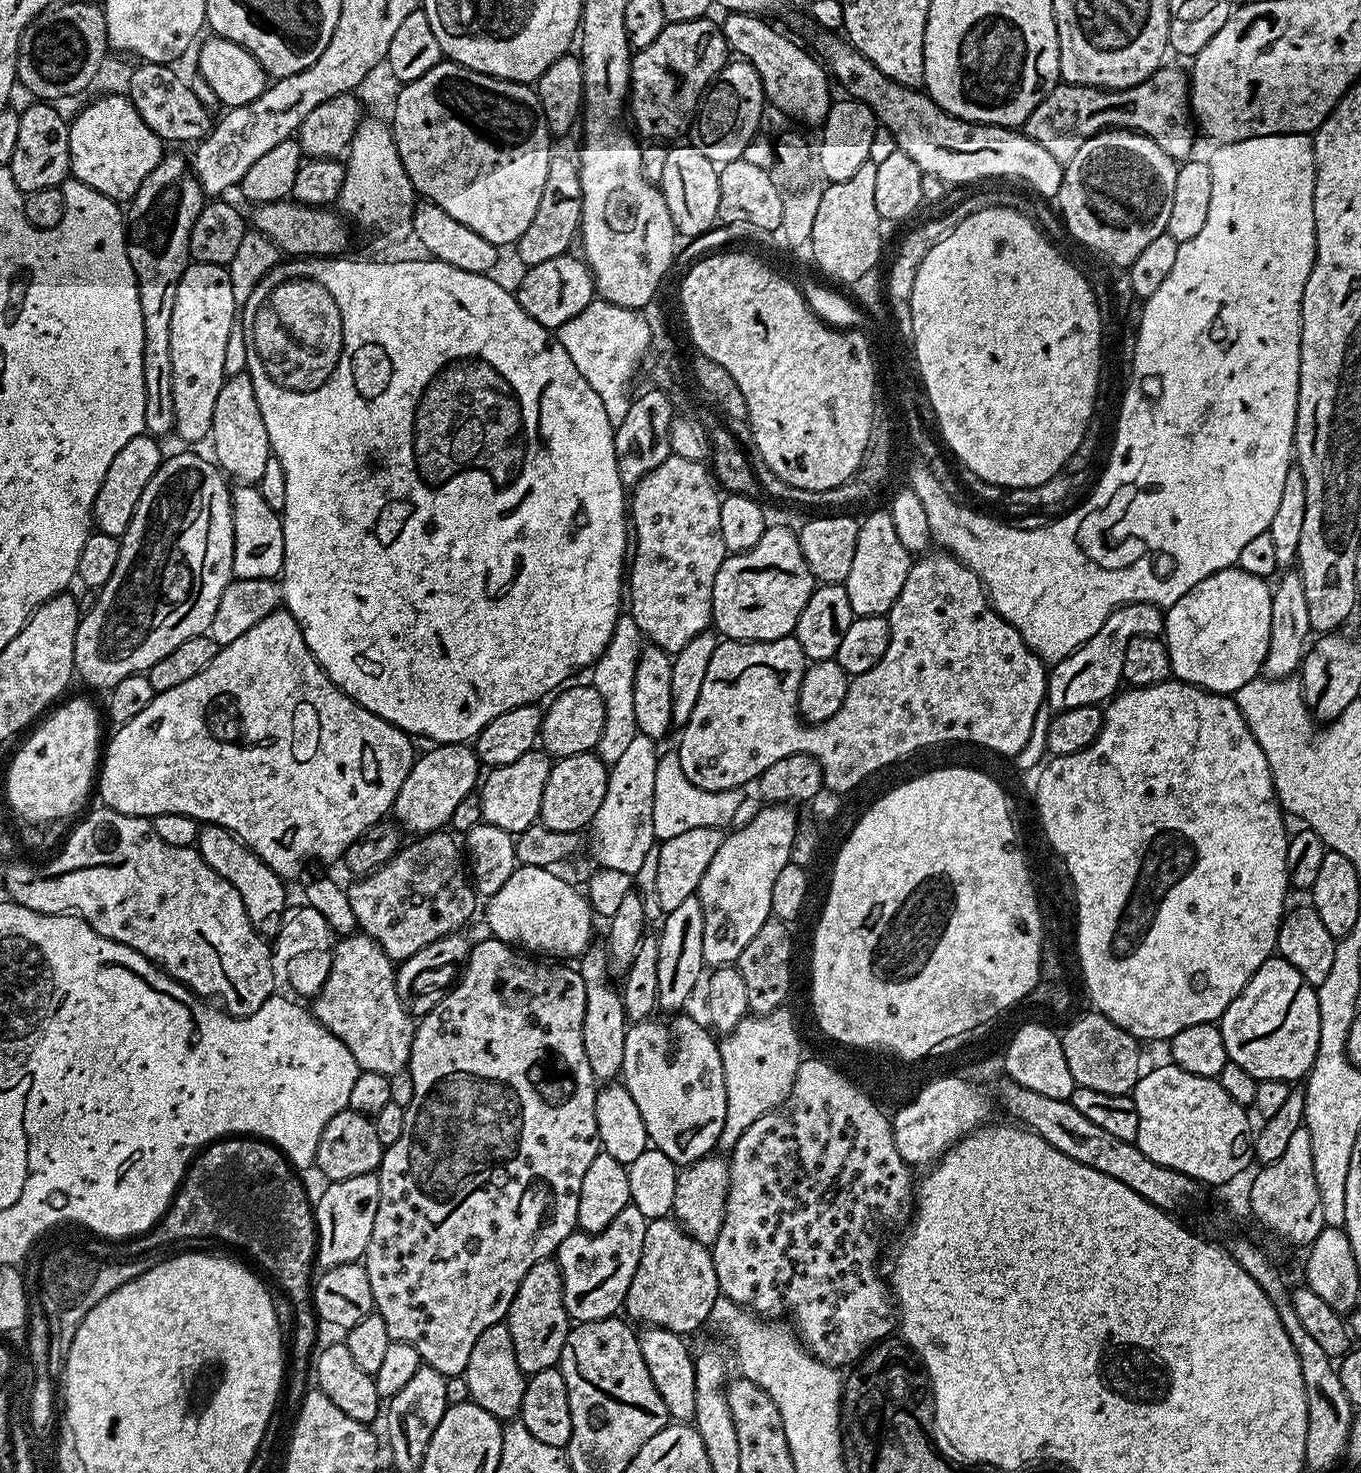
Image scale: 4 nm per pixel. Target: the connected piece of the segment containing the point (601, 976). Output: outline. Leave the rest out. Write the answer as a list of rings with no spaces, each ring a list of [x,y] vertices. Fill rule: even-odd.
[[[589,947],[579,961],[578,971],[586,982],[586,1014],[582,1026],[582,1042],[586,1046],[586,1058],[590,1058],[590,1066],[597,1081],[612,1082],[624,1070],[624,1043],[630,1022],[624,1017],[624,1003],[619,991],[608,985],[610,967],[607,951],[603,947]]]

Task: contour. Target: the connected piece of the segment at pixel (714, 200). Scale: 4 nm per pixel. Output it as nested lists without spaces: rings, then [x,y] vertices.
[[[680,143],[668,148],[666,166],[662,169],[658,187],[666,198],[666,206],[677,233],[681,237],[700,236],[703,232],[710,231],[712,224],[717,223],[720,170],[717,164],[710,162],[710,158],[706,158],[706,154],[702,154],[702,150],[698,150],[692,143]]]

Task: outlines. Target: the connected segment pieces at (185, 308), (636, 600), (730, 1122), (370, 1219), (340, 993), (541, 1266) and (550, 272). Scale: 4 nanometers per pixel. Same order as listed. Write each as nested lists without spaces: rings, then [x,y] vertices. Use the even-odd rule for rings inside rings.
[[[189,263],[180,276],[178,294],[174,298],[174,314],[170,314],[170,362],[174,366],[174,382],[172,397],[174,398],[175,435],[184,440],[200,440],[209,435],[214,418],[214,402],[218,402],[218,390],[222,390],[226,379],[226,350],[228,339],[234,331],[234,323],[238,320],[238,302],[234,298],[234,290],[230,282],[227,267]]]
[[[674,455],[646,473],[634,485],[633,492],[636,493],[630,496],[630,524],[634,529],[634,551],[626,576],[626,604],[632,607],[630,615],[640,628],[641,637],[649,636],[655,647],[675,654],[692,638],[709,631],[712,624],[714,578],[726,555],[722,542],[722,492],[705,461],[690,462],[690,458]]]
[[[777,1010],[769,1016],[746,1018],[719,1041],[720,1057],[726,1078],[725,1129],[749,1128],[757,1116],[776,1110],[792,1095],[792,1084],[802,1059],[800,1036],[788,1010]]]
[[[376,1172],[370,1174],[358,1174],[358,1178],[346,1178],[345,1180],[333,1180],[327,1185],[328,1189],[317,1199],[314,1204],[316,1217],[316,1234],[318,1247],[316,1249],[315,1263],[321,1269],[342,1266],[343,1264],[355,1264],[361,1259],[370,1242],[370,1230],[374,1230],[374,1214],[378,1214],[378,1182],[379,1175]]]
[[[353,934],[337,939],[332,949],[330,974],[322,990],[310,1004],[310,1011],[316,1020],[330,1030],[350,1050],[357,1069],[377,1072],[391,1078],[395,1072],[405,1071],[408,1067],[408,1055],[412,1049],[414,1020],[407,1008],[398,998],[396,989],[396,968],[378,946],[378,942],[367,934]]]
[[[549,1258],[530,1266],[530,1274],[526,1274],[526,1278],[522,1278],[522,1282],[518,1286],[518,1294],[514,1294],[514,1302],[508,1311],[506,1323],[510,1330],[510,1338],[514,1338],[514,1354],[518,1358],[518,1366],[522,1371],[531,1374],[559,1365],[560,1355],[568,1337],[570,1321],[562,1300],[560,1267],[556,1265],[555,1259]]]
[[[565,254],[558,258],[550,258],[550,262],[538,262],[538,266],[525,271],[526,274],[521,278],[520,285],[514,288],[515,298],[522,306],[522,310],[526,310],[526,314],[530,314],[534,322],[549,330],[557,330],[576,314],[581,314],[597,295],[592,271],[579,255],[572,255]]]

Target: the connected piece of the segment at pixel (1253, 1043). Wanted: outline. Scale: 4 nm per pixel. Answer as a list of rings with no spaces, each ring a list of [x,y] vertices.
[[[1279,954],[1273,955],[1271,960],[1262,962],[1262,966],[1258,966],[1258,970],[1250,978],[1250,982],[1246,982],[1246,986],[1238,994],[1238,998],[1234,998],[1234,1002],[1230,1002],[1230,1006],[1218,1021],[1218,1027],[1222,1034],[1222,1042],[1226,1042],[1226,1054],[1229,1061],[1242,1066],[1242,1070],[1246,1070],[1257,1082],[1261,1080],[1287,1080],[1295,1082],[1299,1076],[1300,1079],[1307,1077],[1308,1071],[1312,1069],[1314,1058],[1318,1054],[1318,998],[1316,997],[1315,987],[1308,984],[1306,978],[1302,978],[1302,974],[1298,974],[1298,970],[1294,970],[1294,966],[1290,966],[1290,962],[1283,960]]]

